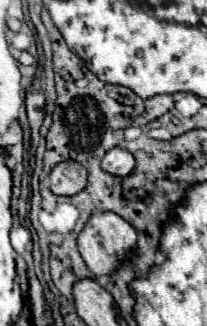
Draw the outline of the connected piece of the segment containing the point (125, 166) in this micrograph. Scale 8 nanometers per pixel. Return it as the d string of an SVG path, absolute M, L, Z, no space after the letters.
M111 149L111 151L105 153L101 167L107 173L123 179L123 177L131 175L131 171L135 169L135 157L129 151L123 151L123 149Z

